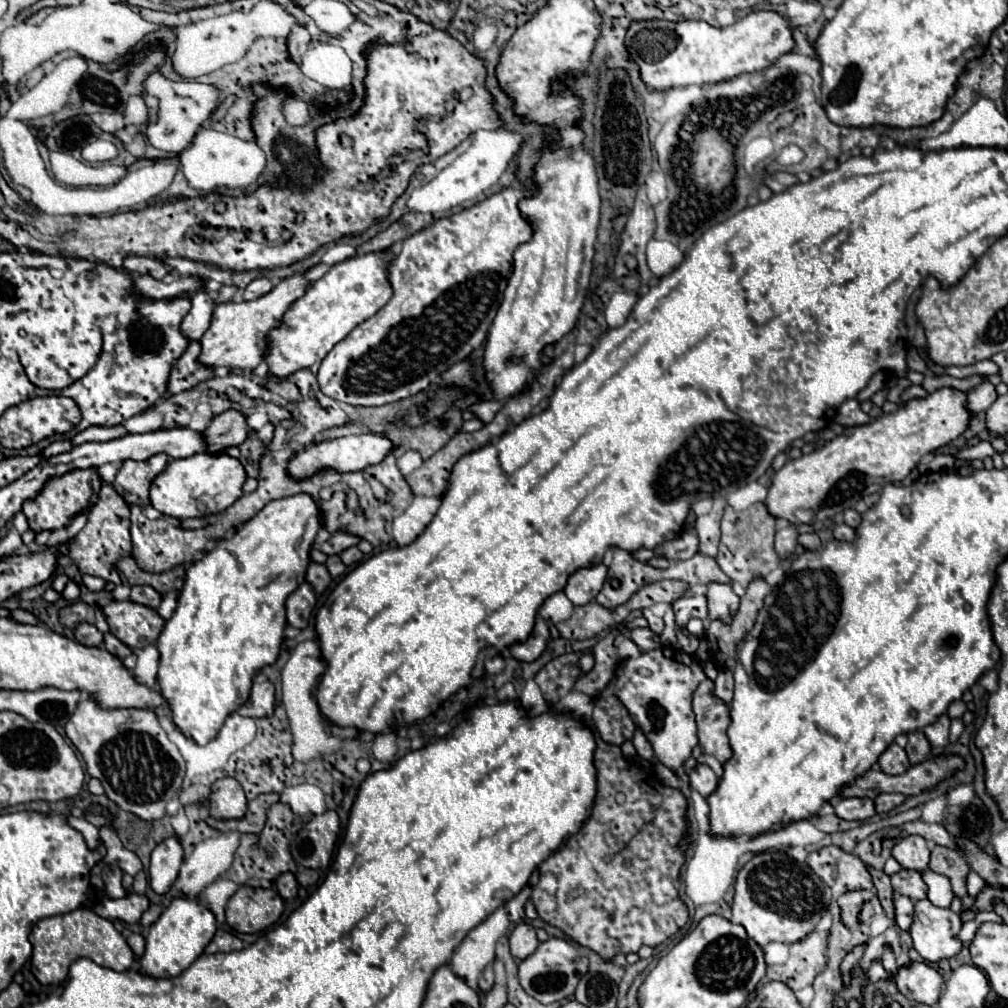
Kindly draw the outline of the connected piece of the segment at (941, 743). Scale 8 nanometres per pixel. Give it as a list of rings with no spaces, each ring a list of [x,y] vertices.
[[[941,715],[935,723],[927,725],[923,729],[923,733],[927,735],[927,739],[929,739],[929,743],[933,747],[945,747],[949,743],[947,741],[947,737],[949,737],[949,717],[947,715]]]

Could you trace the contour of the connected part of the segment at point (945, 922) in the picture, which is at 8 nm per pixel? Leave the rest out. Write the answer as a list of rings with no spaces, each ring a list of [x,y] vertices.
[[[923,899],[915,903],[913,927],[909,933],[913,937],[913,947],[917,949],[917,953],[929,963],[939,963],[961,953],[961,927],[963,921],[959,913],[935,907],[929,899]]]

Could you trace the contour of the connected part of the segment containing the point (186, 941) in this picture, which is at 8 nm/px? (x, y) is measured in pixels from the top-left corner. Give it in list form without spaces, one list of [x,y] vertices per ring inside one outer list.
[[[173,899],[145,937],[147,949],[141,957],[141,973],[147,977],[177,977],[177,973],[183,973],[203,953],[213,939],[215,929],[215,915],[197,899]]]

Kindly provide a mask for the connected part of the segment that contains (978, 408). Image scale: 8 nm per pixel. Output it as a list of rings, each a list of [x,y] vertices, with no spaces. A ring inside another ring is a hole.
[[[981,383],[977,387],[973,387],[969,393],[967,393],[967,407],[973,415],[981,413],[981,411],[987,411],[989,405],[993,405],[993,401],[997,399],[997,391],[995,391],[995,385],[993,383]]]

